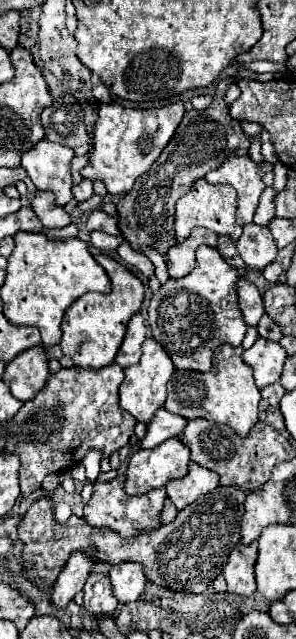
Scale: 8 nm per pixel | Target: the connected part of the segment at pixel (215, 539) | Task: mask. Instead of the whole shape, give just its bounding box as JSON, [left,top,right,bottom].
[17,486,247,594]

